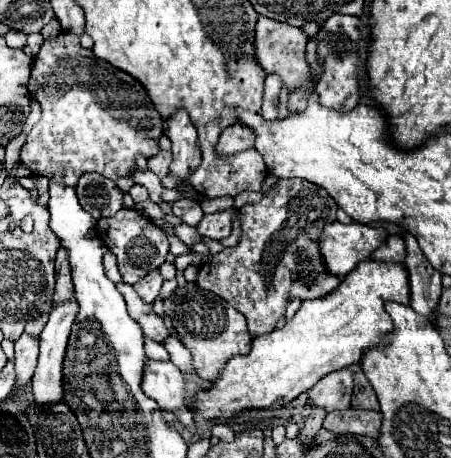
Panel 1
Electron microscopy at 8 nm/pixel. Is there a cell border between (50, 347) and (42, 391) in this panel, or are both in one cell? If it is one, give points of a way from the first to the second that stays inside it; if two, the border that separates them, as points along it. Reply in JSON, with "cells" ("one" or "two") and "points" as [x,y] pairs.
{"cells":"one","points":[[45,352]]}

